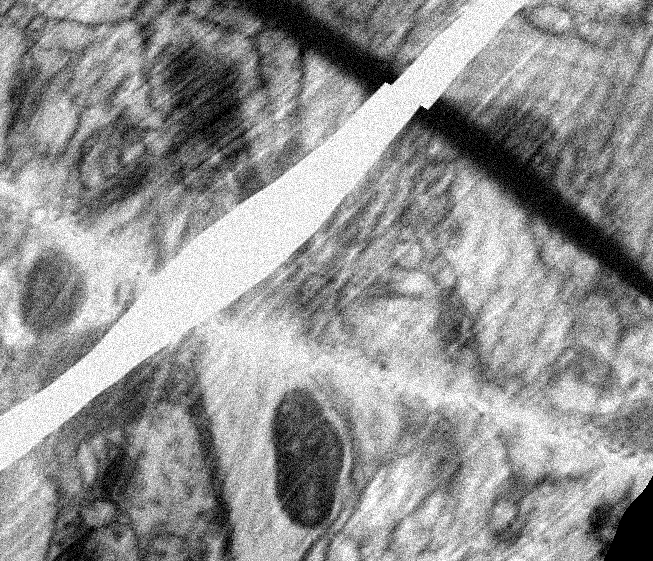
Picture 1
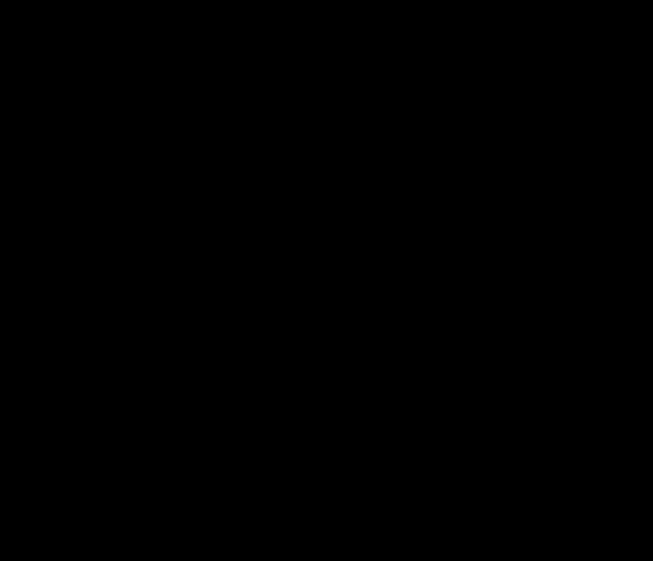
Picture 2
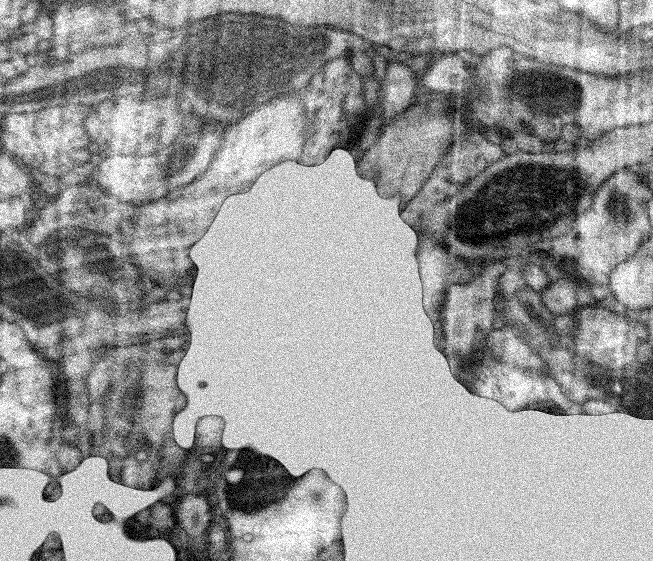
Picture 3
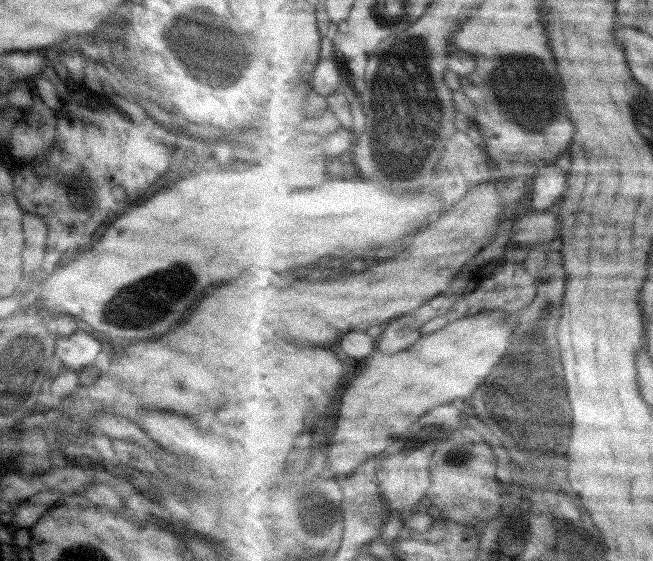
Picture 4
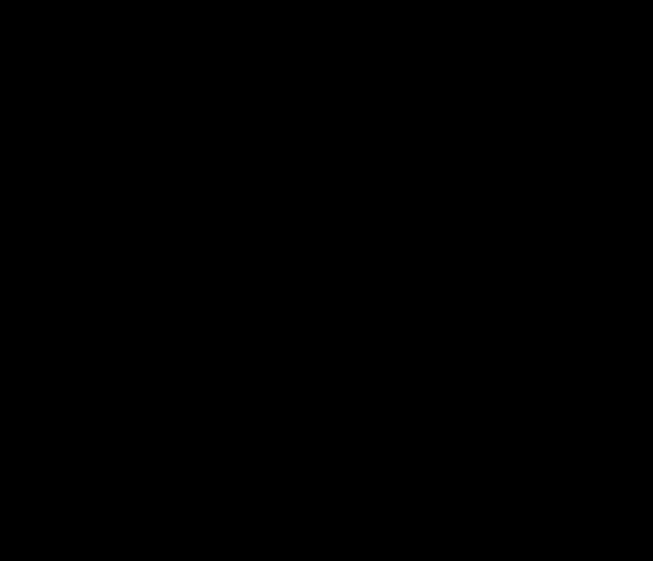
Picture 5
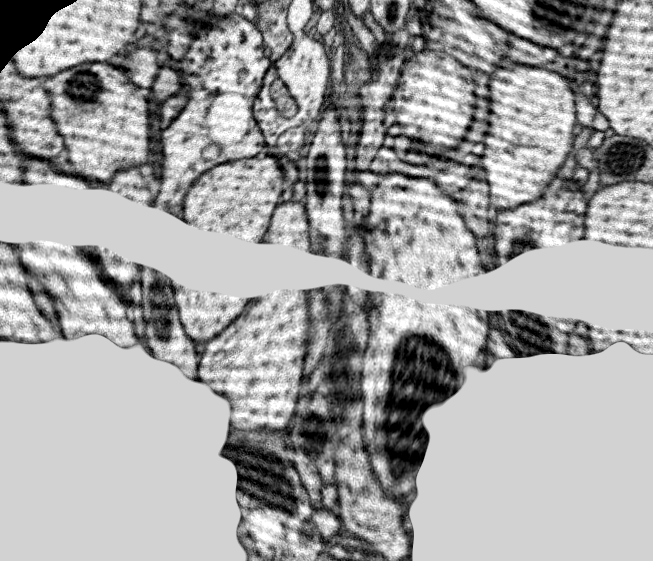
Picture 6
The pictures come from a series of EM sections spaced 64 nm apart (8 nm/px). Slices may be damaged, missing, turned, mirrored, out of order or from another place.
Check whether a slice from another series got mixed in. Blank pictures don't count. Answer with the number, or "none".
6

